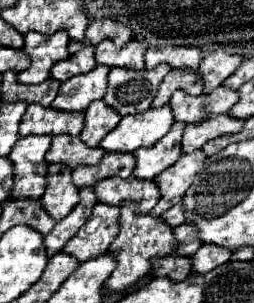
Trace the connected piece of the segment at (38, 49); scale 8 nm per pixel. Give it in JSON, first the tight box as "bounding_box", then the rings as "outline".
{"bounding_box":[17,32,69,84],"outline":[[[39,32],[25,34],[23,50],[31,60],[31,66],[25,72],[17,74],[17,82],[41,84],[43,80],[47,80],[53,64],[69,56],[67,44],[69,44],[69,36],[65,36],[65,32],[55,32],[53,36],[45,36]]]}

